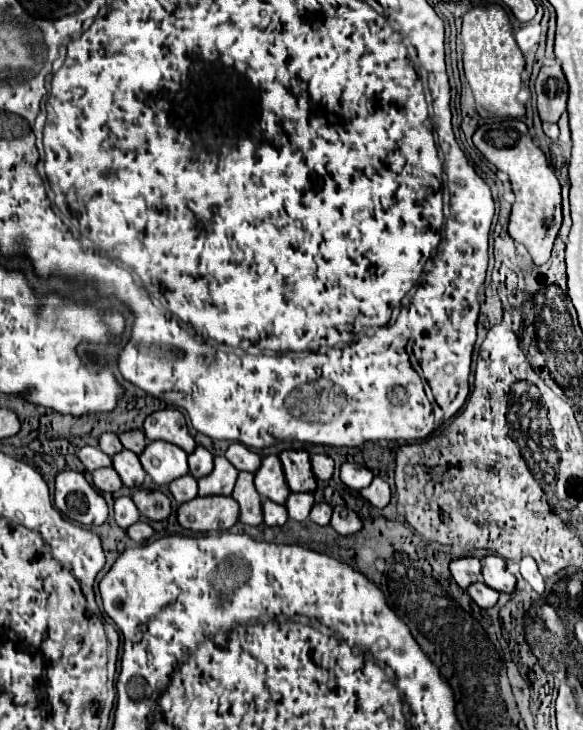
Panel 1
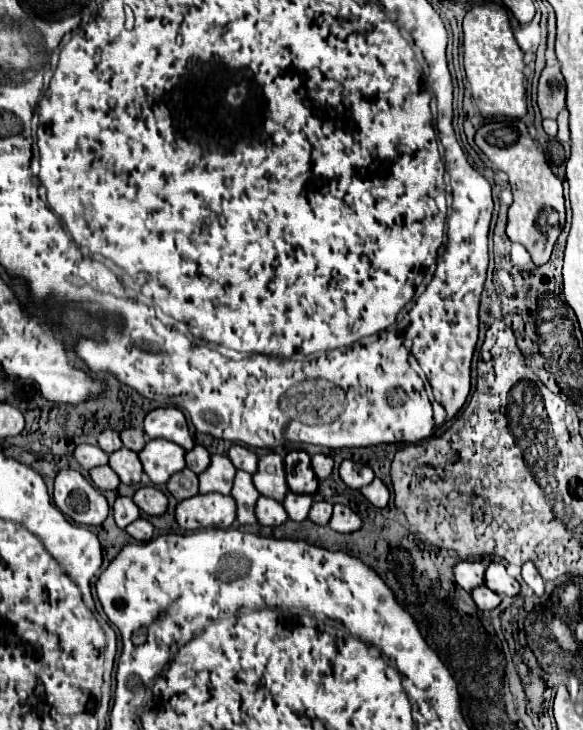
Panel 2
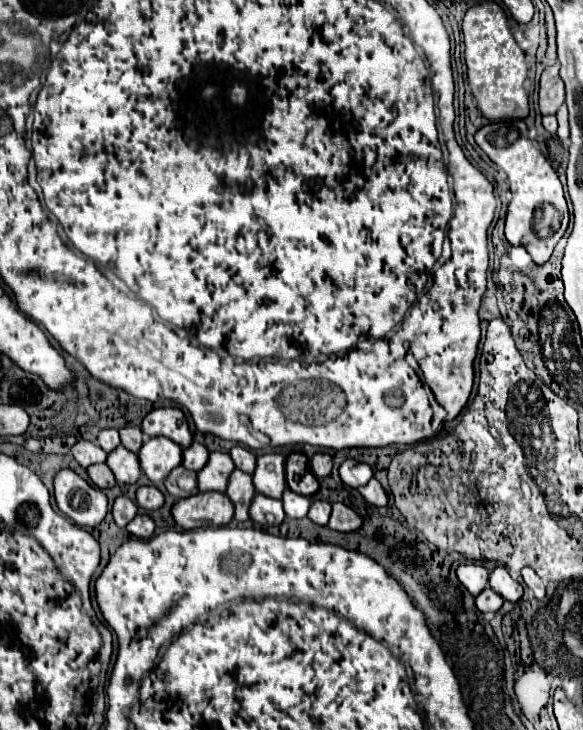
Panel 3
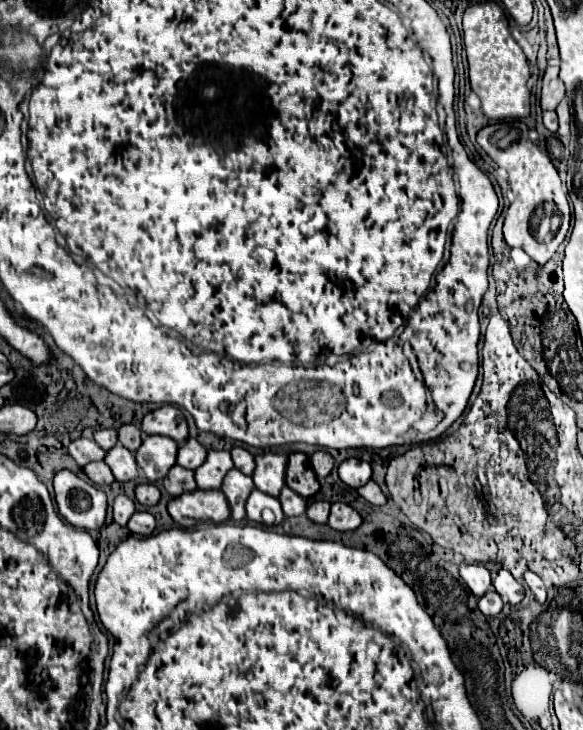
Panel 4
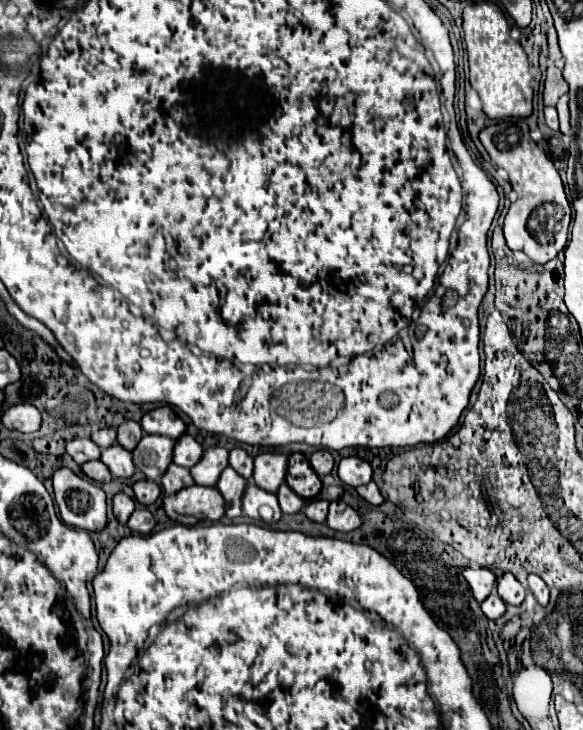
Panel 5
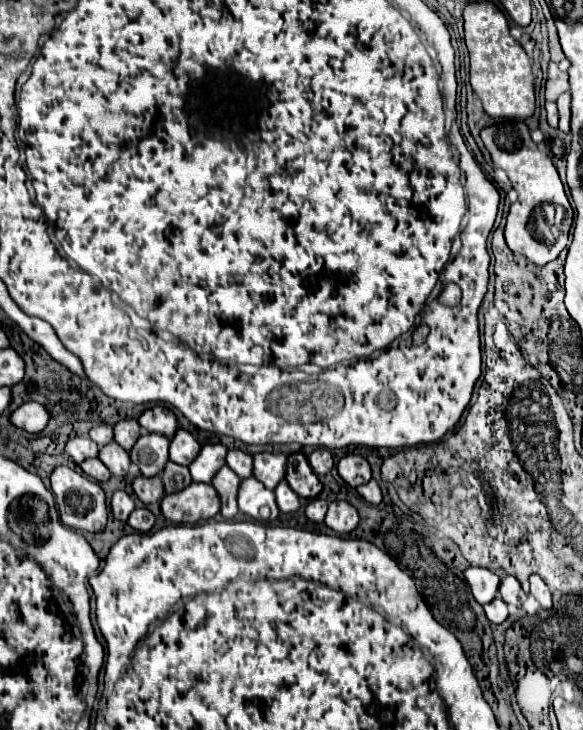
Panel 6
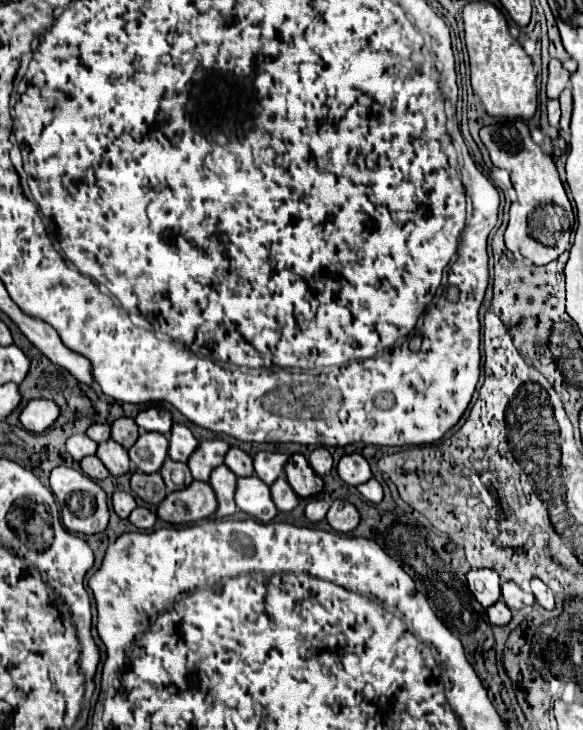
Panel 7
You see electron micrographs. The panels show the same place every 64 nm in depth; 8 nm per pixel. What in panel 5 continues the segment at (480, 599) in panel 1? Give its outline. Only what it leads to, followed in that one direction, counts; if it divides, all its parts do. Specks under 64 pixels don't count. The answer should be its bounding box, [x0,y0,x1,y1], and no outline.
[482,592,506,620]

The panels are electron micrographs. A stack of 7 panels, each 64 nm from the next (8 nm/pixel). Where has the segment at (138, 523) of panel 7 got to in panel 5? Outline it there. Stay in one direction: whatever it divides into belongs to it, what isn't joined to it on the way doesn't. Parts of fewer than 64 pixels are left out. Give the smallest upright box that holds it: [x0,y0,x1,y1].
[128,508,156,534]

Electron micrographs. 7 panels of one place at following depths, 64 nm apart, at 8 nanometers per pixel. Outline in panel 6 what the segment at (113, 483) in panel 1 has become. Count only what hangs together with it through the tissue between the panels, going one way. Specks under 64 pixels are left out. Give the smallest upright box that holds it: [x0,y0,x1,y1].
[80,458,110,482]

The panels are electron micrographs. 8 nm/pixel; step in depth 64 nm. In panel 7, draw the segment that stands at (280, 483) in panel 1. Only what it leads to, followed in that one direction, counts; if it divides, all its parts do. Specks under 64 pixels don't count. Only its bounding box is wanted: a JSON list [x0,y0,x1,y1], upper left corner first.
[254,452,288,486]

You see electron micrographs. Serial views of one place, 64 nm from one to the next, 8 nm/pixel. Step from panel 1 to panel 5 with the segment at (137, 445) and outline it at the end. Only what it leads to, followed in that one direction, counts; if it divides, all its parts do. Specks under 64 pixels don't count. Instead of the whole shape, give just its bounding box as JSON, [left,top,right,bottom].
[118,420,142,452]

